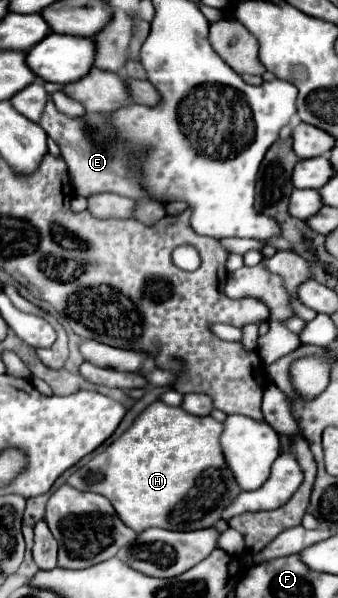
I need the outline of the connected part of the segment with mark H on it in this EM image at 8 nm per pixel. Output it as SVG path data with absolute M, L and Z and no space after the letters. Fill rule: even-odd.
M156 401L104 453L82 465L68 485L108 497L120 519L136 533L150 527L172 531L212 527L224 507L242 493L220 447L222 431L224 425L212 417L196 417L182 407ZM182 499L184 511L174 511Z

